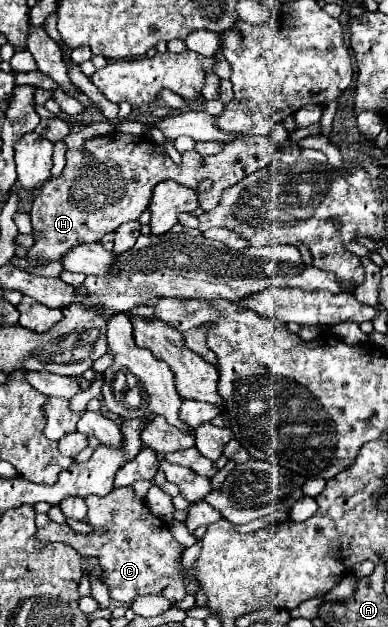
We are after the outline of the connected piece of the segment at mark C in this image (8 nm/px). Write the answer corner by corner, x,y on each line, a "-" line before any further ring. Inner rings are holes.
131,486
113,488
113,492
103,498
87,496
85,502
89,510
83,522
93,528
89,534
75,532
67,524
49,522
45,528
37,528
35,540
41,544
61,542
77,550
83,558
81,570
85,576
91,576
91,570
87,570
87,558
95,556
101,566
99,580
109,586
109,596
123,606
129,606
135,596
147,594
163,594
173,604
185,598
185,582
181,578
183,548
169,532
169,526
147,508
143,498
135,496

